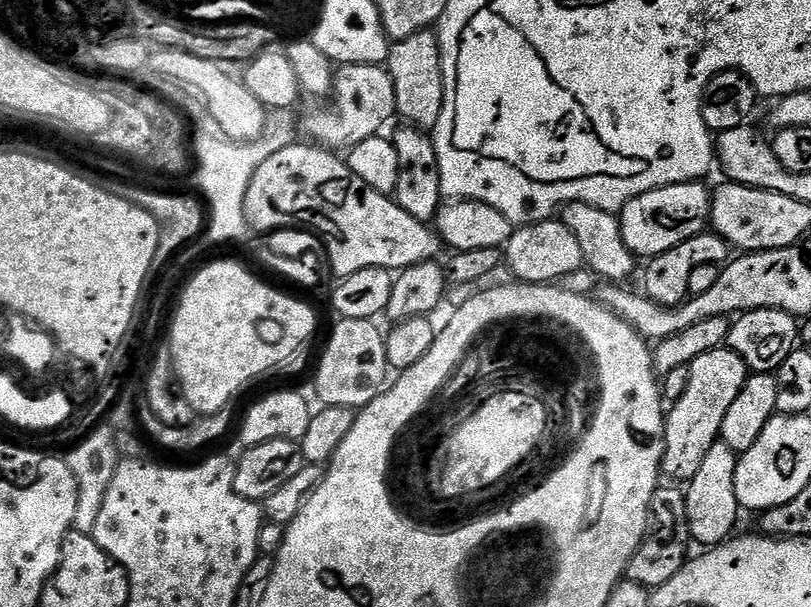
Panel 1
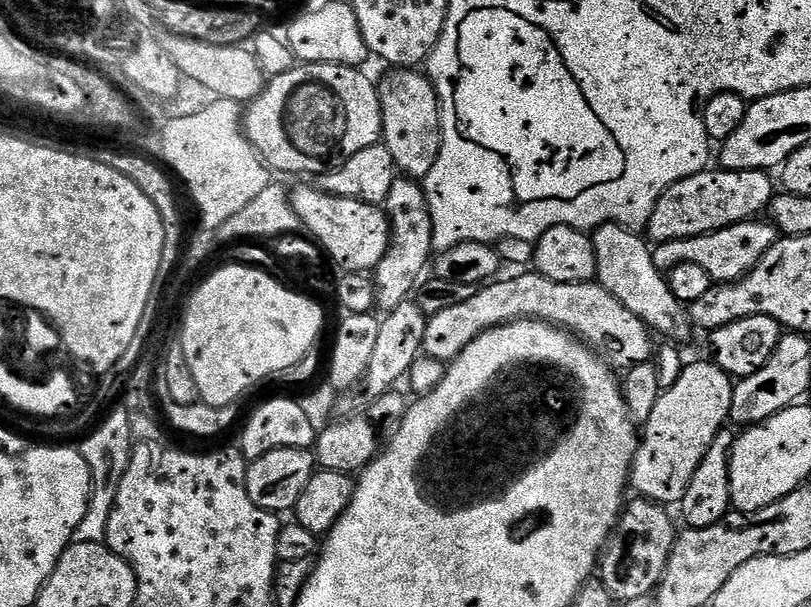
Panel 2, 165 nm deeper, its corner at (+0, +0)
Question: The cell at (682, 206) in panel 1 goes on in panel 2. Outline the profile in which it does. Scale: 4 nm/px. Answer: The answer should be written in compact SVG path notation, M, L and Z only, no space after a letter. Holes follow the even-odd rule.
M705 170L670 186L658 198L654 214L646 229L649 241L665 244L671 240L705 236L722 230L726 226L740 224L744 220L759 217L760 211L772 203L774 189L767 171L730 172L727 170Z

